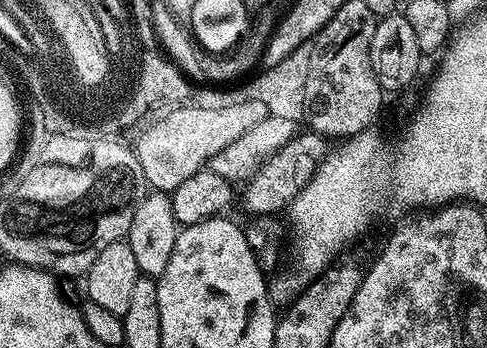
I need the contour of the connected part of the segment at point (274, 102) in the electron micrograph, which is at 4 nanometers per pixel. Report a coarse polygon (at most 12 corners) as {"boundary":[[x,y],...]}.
{"boundary":[[314,39],[234,89],[192,84],[193,104],[265,104],[301,122]]}

